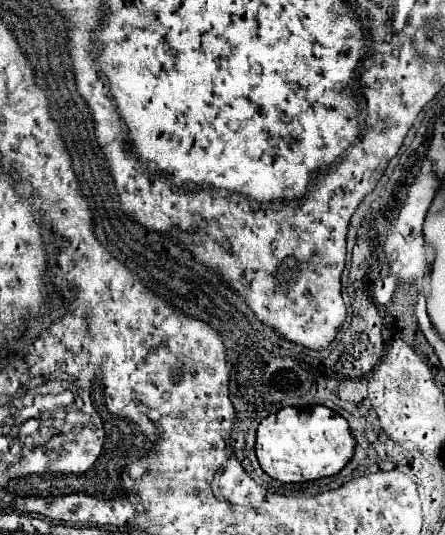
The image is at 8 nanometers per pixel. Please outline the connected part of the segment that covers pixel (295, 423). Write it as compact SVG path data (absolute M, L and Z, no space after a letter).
M281 408L267 416L257 428L255 454L267 476L283 484L313 482L317 478L337 474L353 456L355 438L349 430L347 420L325 408Z

